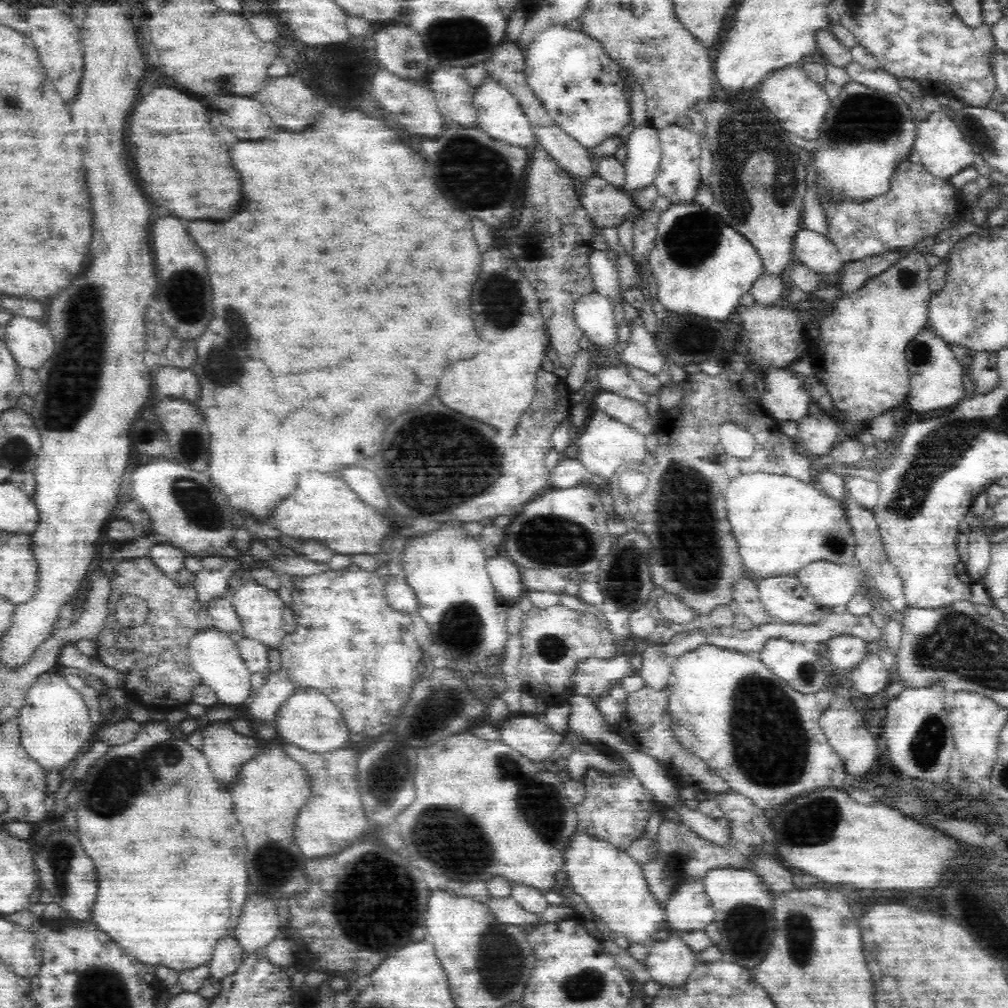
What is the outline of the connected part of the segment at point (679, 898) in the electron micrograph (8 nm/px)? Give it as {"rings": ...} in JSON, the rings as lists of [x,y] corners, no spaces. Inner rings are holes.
{"rings":[[[702,883],[684,886],[670,902],[668,919],[680,933],[702,932],[714,918],[715,911],[703,893]]]}

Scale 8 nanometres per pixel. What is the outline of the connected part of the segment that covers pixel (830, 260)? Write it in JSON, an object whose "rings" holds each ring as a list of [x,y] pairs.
{"rings":[[[803,226],[796,233],[793,249],[795,258],[817,273],[836,273],[844,263],[838,256],[836,246],[824,233]]]}

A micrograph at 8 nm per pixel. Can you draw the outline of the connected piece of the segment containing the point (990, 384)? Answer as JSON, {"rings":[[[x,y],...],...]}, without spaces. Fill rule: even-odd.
{"rings":[[[975,353],[972,363],[966,368],[974,383],[976,395],[985,396],[996,388],[1001,381],[997,353]]]}

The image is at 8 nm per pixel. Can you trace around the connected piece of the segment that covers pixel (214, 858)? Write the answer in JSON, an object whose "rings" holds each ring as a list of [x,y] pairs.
{"rings":[[[150,720],[139,721],[139,728],[135,737],[122,746],[109,748],[87,771],[86,788],[82,794],[82,800],[78,802],[78,834],[86,852],[98,866],[98,878],[100,878],[100,890],[98,890],[98,902],[94,904],[93,920],[105,930],[120,947],[128,948],[128,951],[139,961],[152,965],[164,965],[176,971],[192,968],[198,964],[209,962],[214,954],[218,942],[228,930],[237,926],[238,916],[242,910],[242,902],[246,900],[246,880],[248,870],[244,864],[244,852],[246,852],[246,838],[242,834],[242,826],[234,814],[232,808],[232,796],[224,788],[224,783],[216,782],[206,757],[196,748],[194,743],[174,740],[166,731],[164,722]]]}

